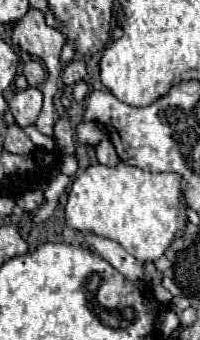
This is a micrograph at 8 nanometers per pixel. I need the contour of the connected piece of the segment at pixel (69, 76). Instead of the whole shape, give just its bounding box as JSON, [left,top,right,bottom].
[62,60,87,85]

